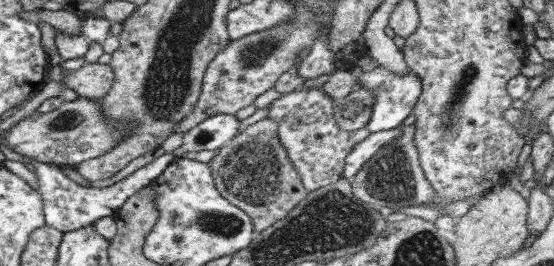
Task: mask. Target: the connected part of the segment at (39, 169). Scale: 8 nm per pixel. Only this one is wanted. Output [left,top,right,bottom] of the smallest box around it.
[25,154,176,234]

